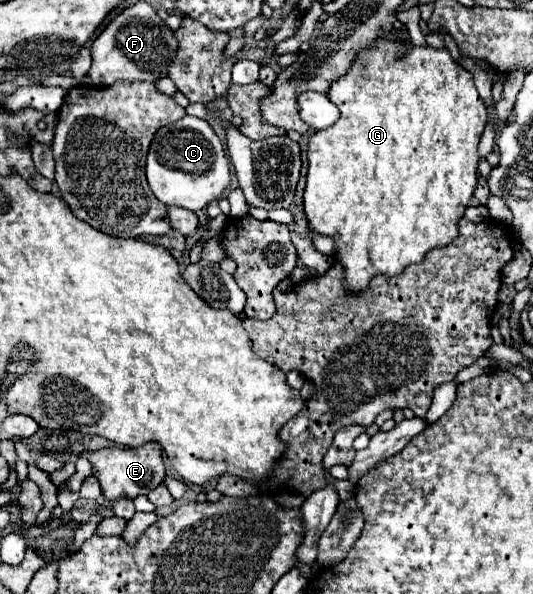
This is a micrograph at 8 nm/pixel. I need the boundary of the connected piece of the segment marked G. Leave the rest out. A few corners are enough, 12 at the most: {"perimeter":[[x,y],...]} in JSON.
{"perimeter":[[385,35],[309,139],[349,295],[457,237],[487,109]]}

